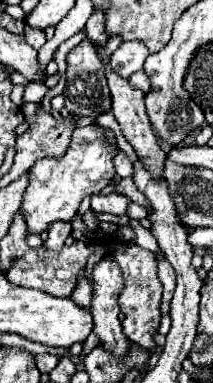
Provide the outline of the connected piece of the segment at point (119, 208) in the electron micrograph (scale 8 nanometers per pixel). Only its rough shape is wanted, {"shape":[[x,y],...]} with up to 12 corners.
{"shape":[[112,192],[92,196],[94,212],[126,216],[128,198]]}

